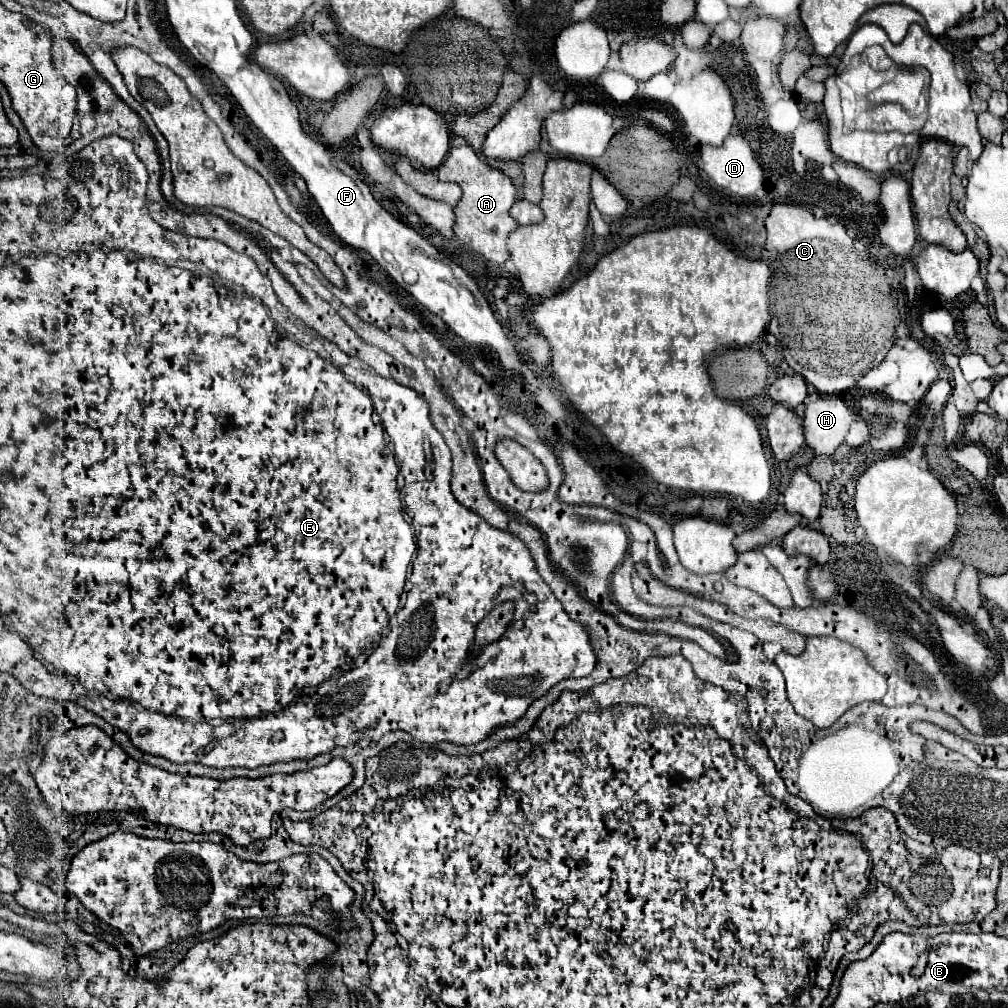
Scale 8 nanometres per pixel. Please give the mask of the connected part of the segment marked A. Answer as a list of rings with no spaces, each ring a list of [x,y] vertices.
[[[470,145],[450,149],[444,163],[436,169],[436,175],[440,181],[452,181],[462,187],[462,199],[454,207],[456,237],[488,261],[498,265],[506,263],[510,257],[506,249],[506,237],[518,227],[518,223],[508,213],[512,203],[516,201],[516,187],[512,185],[512,181],[502,171],[482,163]]]

